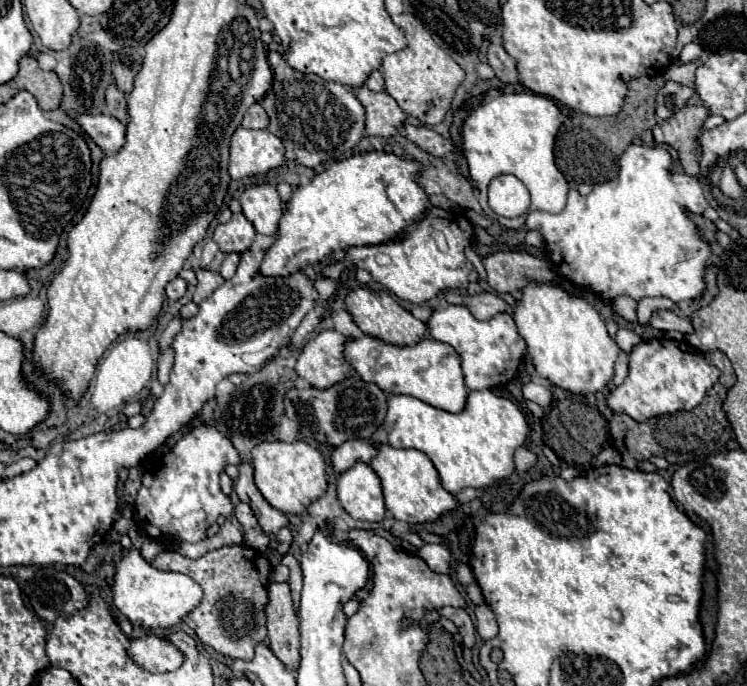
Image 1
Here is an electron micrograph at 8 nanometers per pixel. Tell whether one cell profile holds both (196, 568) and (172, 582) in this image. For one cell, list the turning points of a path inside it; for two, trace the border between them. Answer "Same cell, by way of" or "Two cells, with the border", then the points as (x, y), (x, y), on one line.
Two cells, with the border (156, 569), (188, 575), (202, 588), (203, 597), (200, 604), (194, 607), (194, 610), (188, 614), (185, 621)

